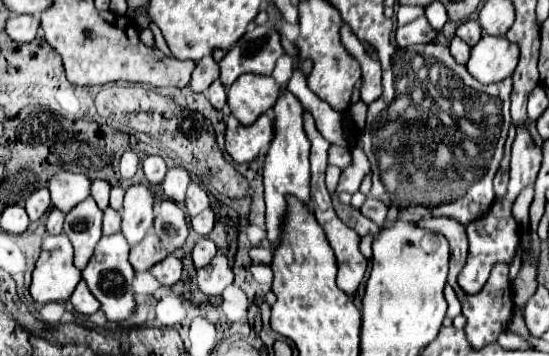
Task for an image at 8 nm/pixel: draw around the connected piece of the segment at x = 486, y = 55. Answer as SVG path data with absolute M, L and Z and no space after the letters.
M484 34L482 40L472 48L468 70L474 78L478 78L478 82L498 82L512 76L518 56L518 44L508 42L504 36Z

